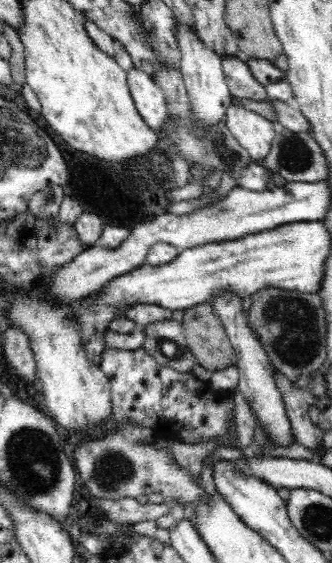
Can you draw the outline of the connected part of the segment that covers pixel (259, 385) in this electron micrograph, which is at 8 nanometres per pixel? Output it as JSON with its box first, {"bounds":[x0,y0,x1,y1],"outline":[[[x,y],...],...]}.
{"bounds":[211,295,294,446],"outline":[[[221,295],[211,301],[217,316],[221,318],[221,324],[225,326],[225,331],[233,344],[234,353],[237,354],[237,366],[239,369],[239,387],[246,401],[249,400],[255,406],[257,418],[261,420],[261,427],[264,432],[271,434],[273,442],[277,446],[286,446],[294,439],[290,436],[290,421],[288,420],[286,411],[284,410],[281,396],[279,395],[276,384],[273,382],[273,366],[268,357],[265,355],[263,348],[259,345],[254,333],[249,331],[246,324],[246,313],[241,312],[242,300],[238,297],[230,297],[230,295]]]}

